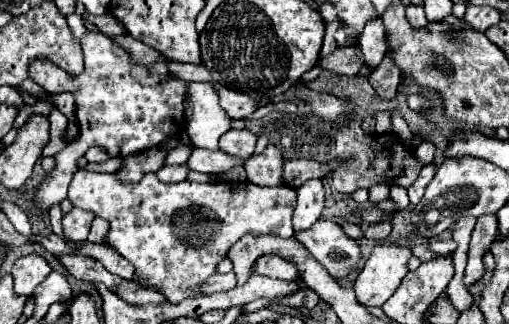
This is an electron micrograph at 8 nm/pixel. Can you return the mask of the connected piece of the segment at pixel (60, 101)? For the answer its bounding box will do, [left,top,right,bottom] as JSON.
[47,92,75,118]

